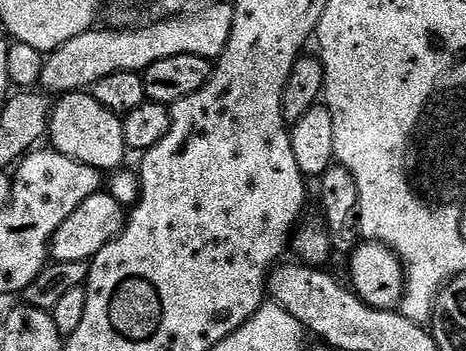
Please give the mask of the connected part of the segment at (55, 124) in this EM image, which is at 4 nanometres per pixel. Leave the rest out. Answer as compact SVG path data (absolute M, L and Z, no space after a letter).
M74 91L54 100L49 111L50 139L50 146L65 157L73 157L104 173L120 170L124 166L123 158L129 155L122 118L105 109L105 105L87 91Z

